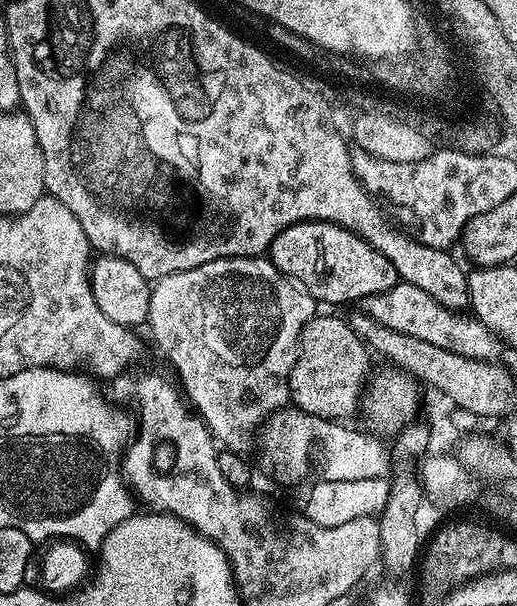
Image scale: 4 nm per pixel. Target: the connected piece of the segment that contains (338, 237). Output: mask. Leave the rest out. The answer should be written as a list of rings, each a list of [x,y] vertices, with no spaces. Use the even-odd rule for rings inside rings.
[[[307,221],[304,223],[293,223],[288,229],[284,229],[272,241],[268,252],[271,263],[276,265],[284,275],[290,275],[293,279],[299,279],[312,293],[315,301],[322,299],[326,303],[354,303],[357,304],[364,297],[372,297],[392,289],[400,282],[396,271],[396,265],[384,253],[372,249],[359,235],[354,235],[348,229],[337,227],[334,223],[323,223],[321,221]]]

